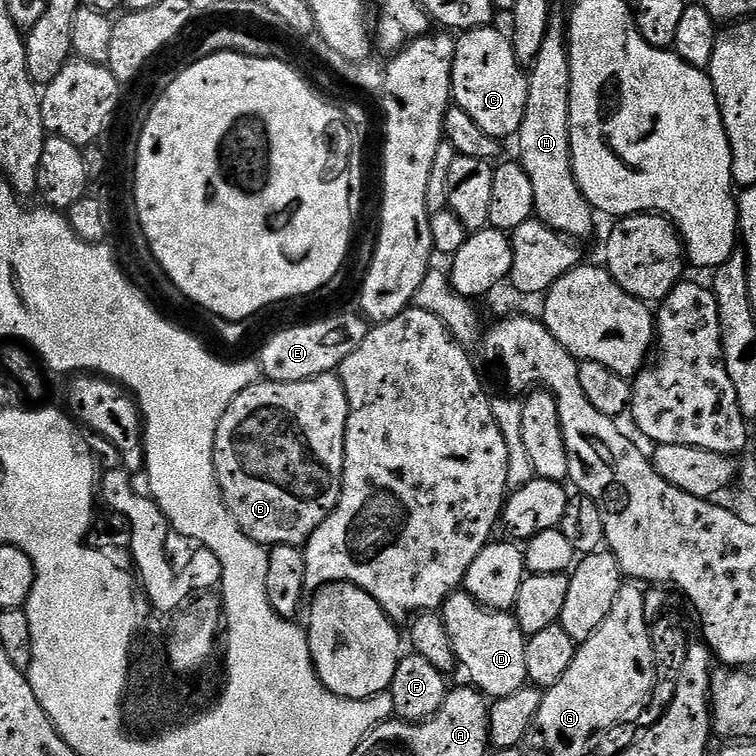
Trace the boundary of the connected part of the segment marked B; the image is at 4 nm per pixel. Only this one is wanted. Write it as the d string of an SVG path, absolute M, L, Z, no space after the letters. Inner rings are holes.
M324 372L320 376L315 376L302 382L274 382L273 380L261 379L259 382L249 384L246 390L242 390L230 402L226 414L218 422L218 430L214 438L214 470L216 471L216 481L220 487L222 498L238 526L254 542L265 546L275 546L277 544L289 544L295 548L308 543L310 534L326 522L326 518L338 506L340 495L344 489L344 443L346 442L346 422L348 421L348 399L346 390L342 386L339 375L336 372Z

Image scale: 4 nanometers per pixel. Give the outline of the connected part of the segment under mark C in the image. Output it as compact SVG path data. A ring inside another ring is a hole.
M469 28L456 41L454 70L452 71L452 99L455 107L466 110L481 130L486 130L500 141L515 137L526 114L528 77L525 69L516 61L512 41L496 29Z

